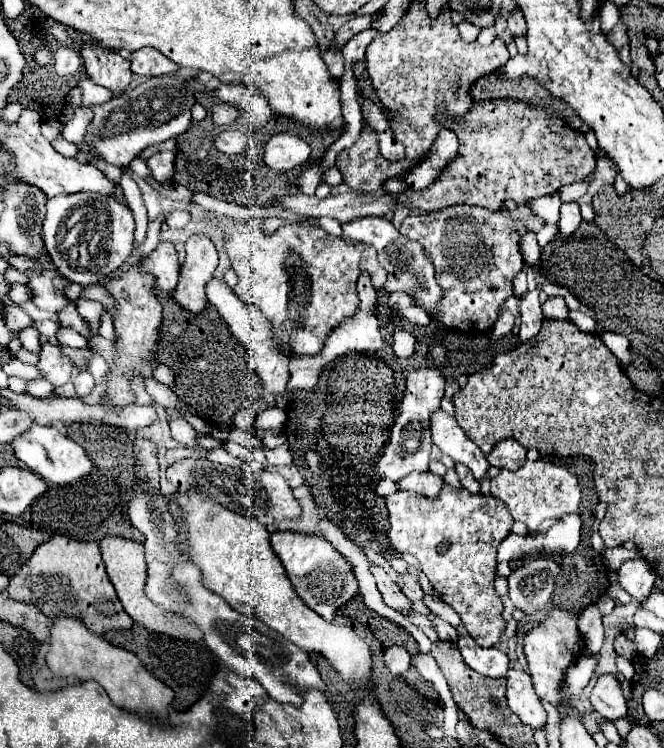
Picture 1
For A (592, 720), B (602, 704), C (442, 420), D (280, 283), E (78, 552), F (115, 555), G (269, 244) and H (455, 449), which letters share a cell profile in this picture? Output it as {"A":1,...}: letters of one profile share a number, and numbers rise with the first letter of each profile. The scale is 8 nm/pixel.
{"A":1,"B":2,"C":3,"D":4,"E":5,"F":6,"G":4,"H":3}

